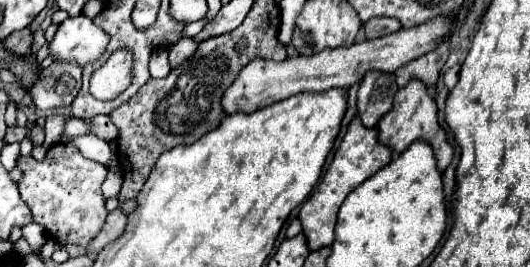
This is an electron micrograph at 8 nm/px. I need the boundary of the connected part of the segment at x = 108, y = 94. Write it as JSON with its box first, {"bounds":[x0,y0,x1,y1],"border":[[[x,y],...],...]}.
{"bounds":[90,49,132,101],"border":[[[120,49],[112,53],[112,57],[102,65],[90,81],[90,93],[92,89],[102,89],[104,93],[94,93],[96,99],[110,101],[118,97],[128,85],[130,85],[130,67],[132,67],[132,55],[126,49]]]}

